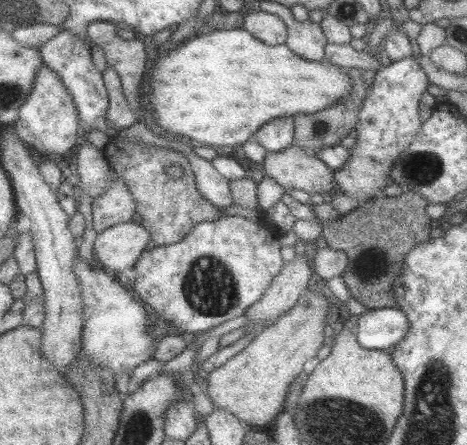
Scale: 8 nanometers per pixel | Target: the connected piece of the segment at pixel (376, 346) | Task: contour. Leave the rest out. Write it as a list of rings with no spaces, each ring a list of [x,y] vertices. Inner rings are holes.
[[[394,307],[366,311],[358,322],[355,336],[361,347],[372,350],[390,351],[410,329],[407,314]]]

